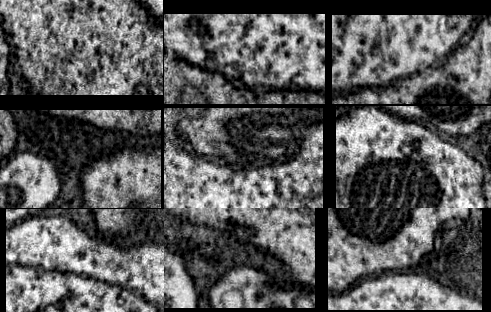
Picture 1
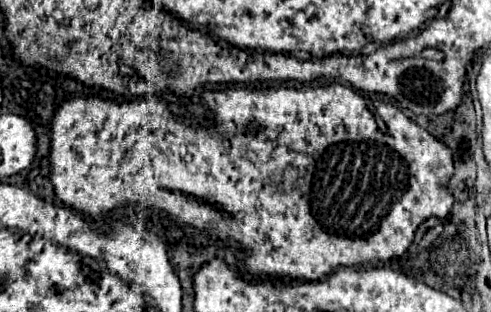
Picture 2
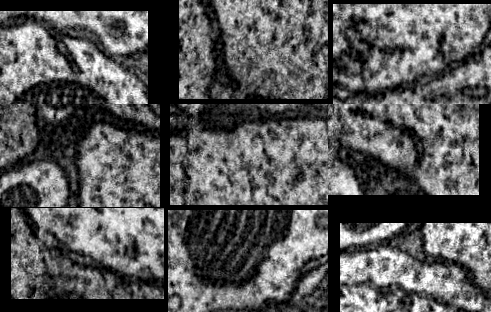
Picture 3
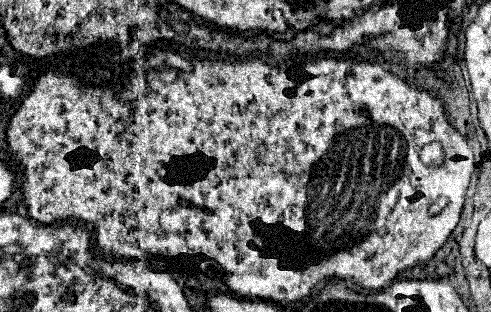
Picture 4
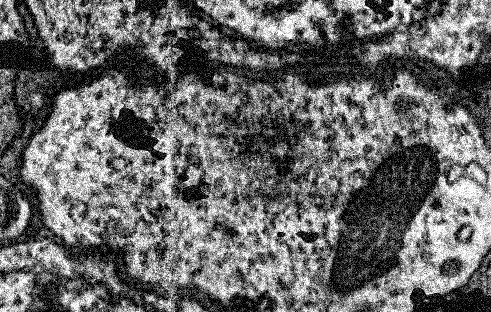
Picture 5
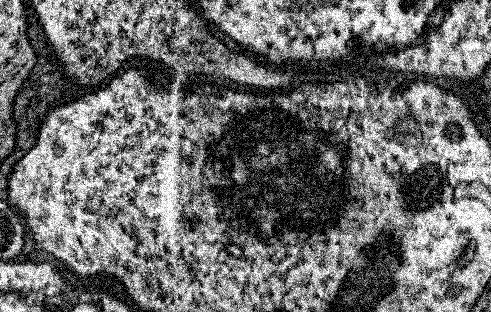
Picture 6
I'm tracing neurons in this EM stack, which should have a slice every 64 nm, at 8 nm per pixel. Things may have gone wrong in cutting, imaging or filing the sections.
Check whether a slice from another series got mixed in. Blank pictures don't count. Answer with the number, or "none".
none

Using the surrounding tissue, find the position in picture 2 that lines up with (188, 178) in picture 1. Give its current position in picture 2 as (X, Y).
(168, 148)

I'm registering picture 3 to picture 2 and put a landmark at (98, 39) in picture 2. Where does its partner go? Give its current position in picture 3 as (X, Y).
(313, 75)

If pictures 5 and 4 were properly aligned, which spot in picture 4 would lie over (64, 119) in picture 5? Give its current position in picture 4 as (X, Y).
(32, 98)

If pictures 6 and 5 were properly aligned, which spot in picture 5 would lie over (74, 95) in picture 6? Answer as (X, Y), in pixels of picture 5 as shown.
(68, 75)

